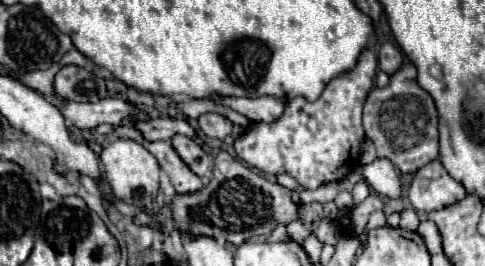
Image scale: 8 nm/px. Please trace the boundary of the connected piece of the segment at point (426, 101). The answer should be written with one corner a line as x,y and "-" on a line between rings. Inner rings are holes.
404,63
396,75
390,75
390,83
386,87
374,87
368,93
364,103
364,129
366,137
374,141
378,157
392,161
402,173
416,173
420,167
428,165
438,157
438,117
432,97
418,87
416,83
416,67
412,63

